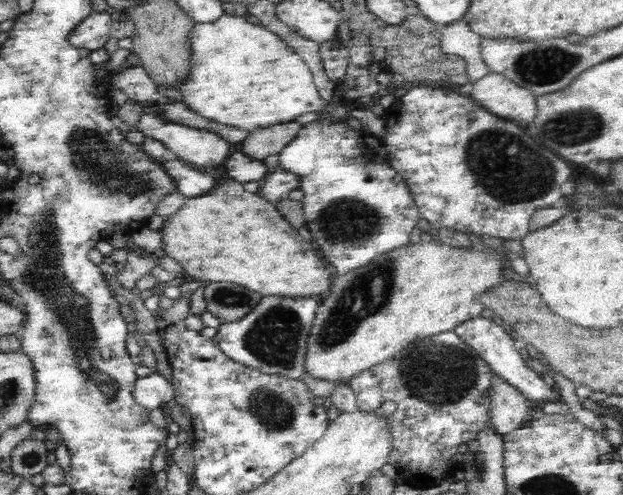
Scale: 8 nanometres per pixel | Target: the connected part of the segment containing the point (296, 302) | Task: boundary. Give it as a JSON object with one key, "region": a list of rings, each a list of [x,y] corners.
{"region":[[[264,298],[249,315],[233,323],[222,323],[217,328],[215,340],[219,348],[241,364],[257,368],[265,373],[303,378],[309,335],[321,300]]]}

